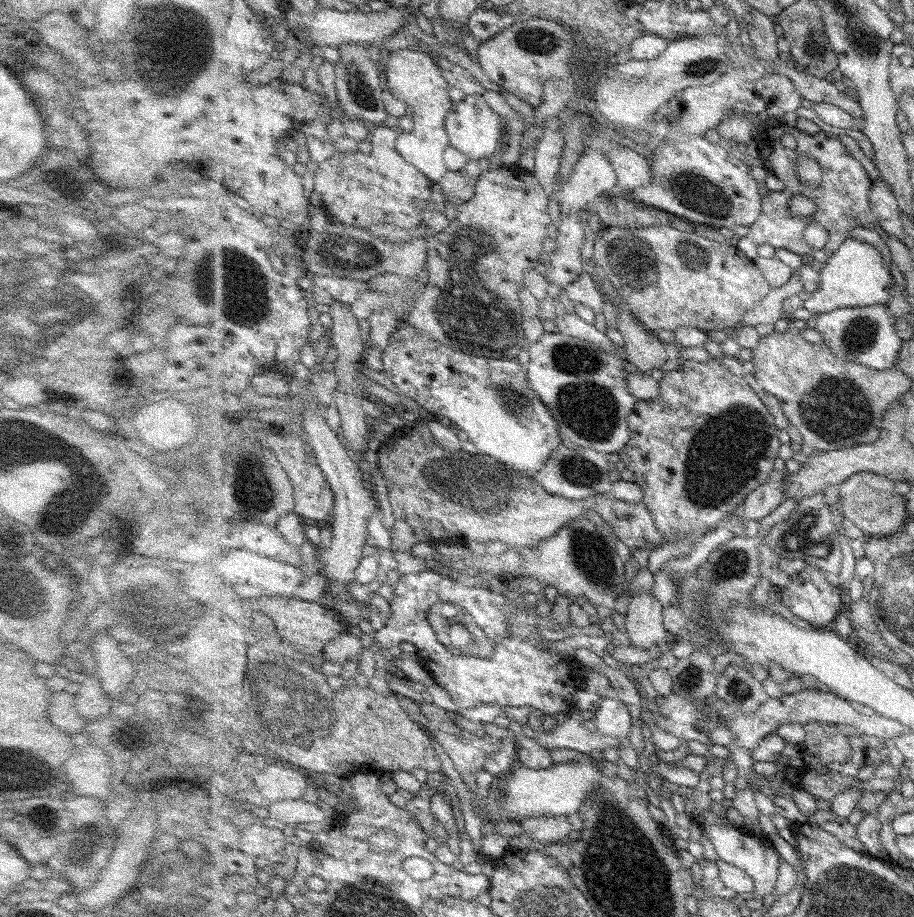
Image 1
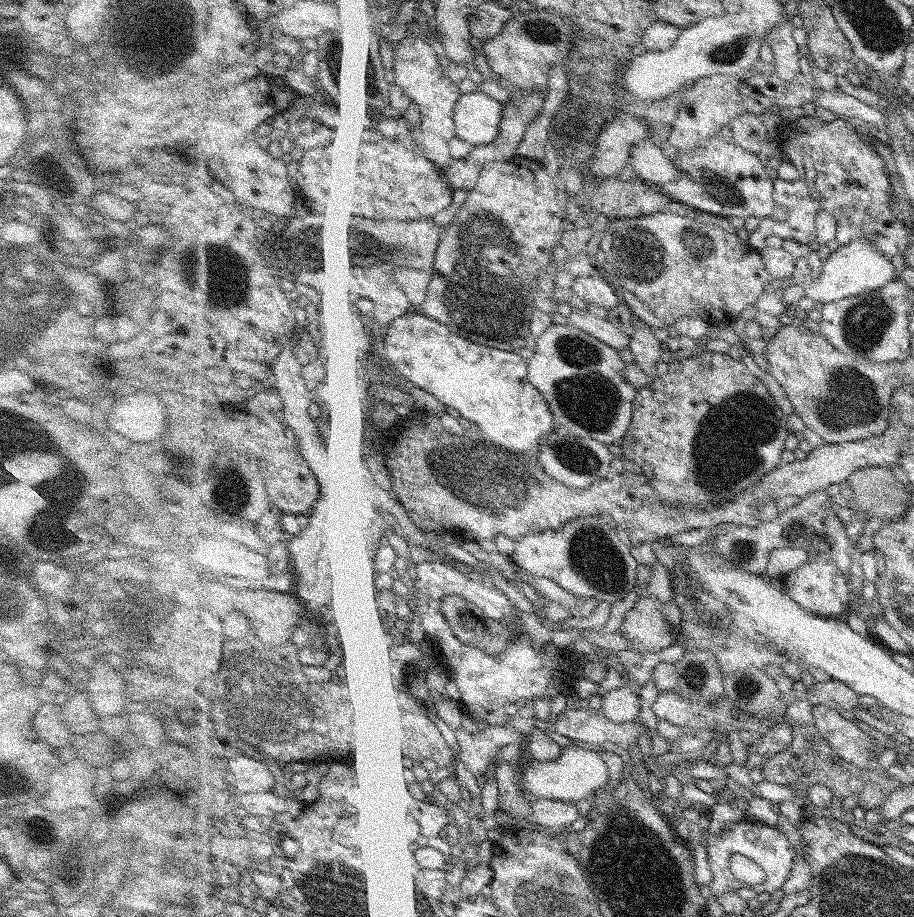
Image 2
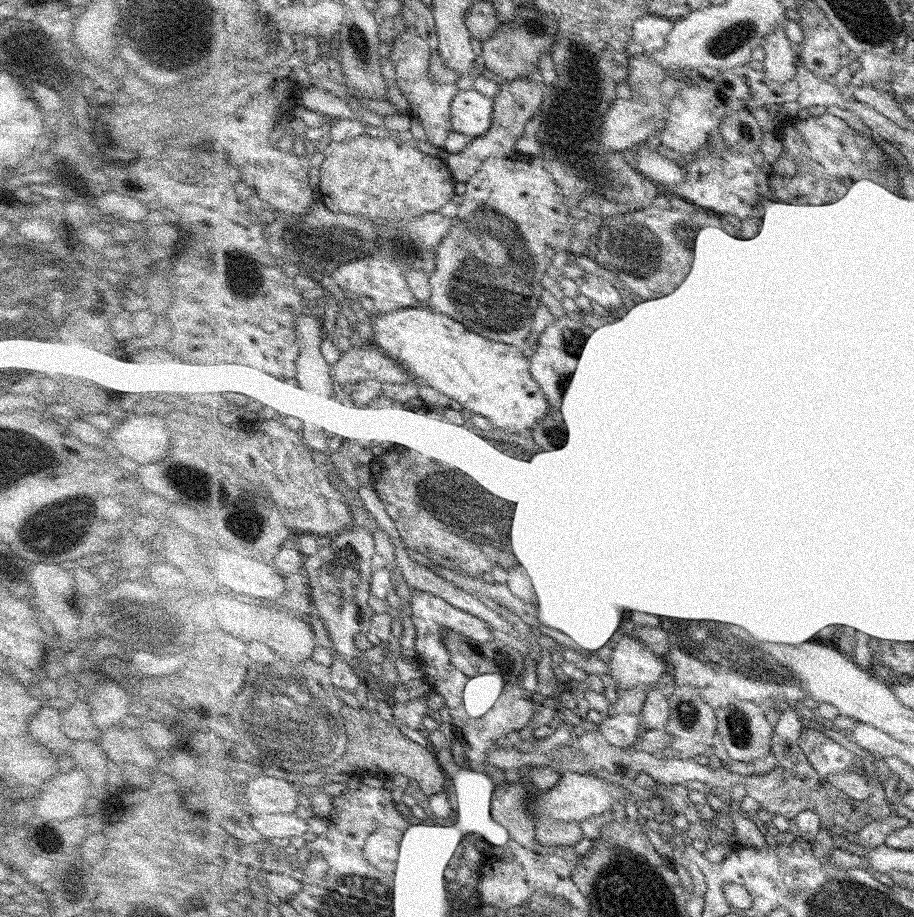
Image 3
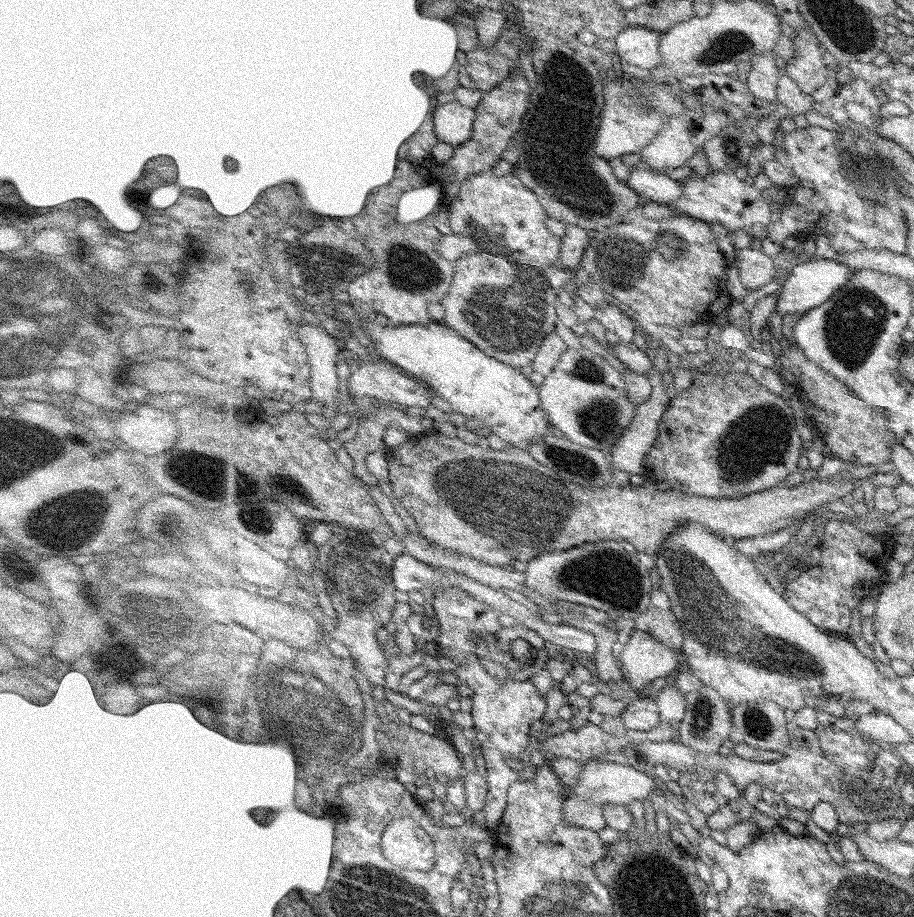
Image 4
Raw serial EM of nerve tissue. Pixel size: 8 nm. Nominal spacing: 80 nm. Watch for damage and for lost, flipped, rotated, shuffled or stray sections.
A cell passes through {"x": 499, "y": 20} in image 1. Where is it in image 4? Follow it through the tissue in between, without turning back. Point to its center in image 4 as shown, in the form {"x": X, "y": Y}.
{"x": 462, "y": 28}

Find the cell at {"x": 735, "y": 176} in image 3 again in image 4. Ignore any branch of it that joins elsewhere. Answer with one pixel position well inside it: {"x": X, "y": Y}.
{"x": 720, "y": 197}

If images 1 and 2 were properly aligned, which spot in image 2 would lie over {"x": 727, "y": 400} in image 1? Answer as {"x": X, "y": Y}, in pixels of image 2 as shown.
{"x": 730, "y": 390}

